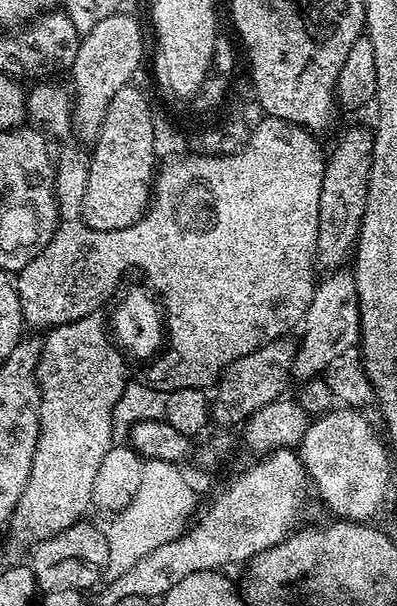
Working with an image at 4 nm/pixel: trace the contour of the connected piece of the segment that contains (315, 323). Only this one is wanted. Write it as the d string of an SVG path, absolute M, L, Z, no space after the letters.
M339 269L323 274L317 280L314 296L308 305L306 315L301 321L300 332L302 336L297 336L296 350L294 352L293 378L299 384L304 384L309 379L317 379L325 372L326 367L335 357L340 357L344 349L358 347L362 330L360 329L360 309L358 308L358 294L356 293L356 281L349 270Z

